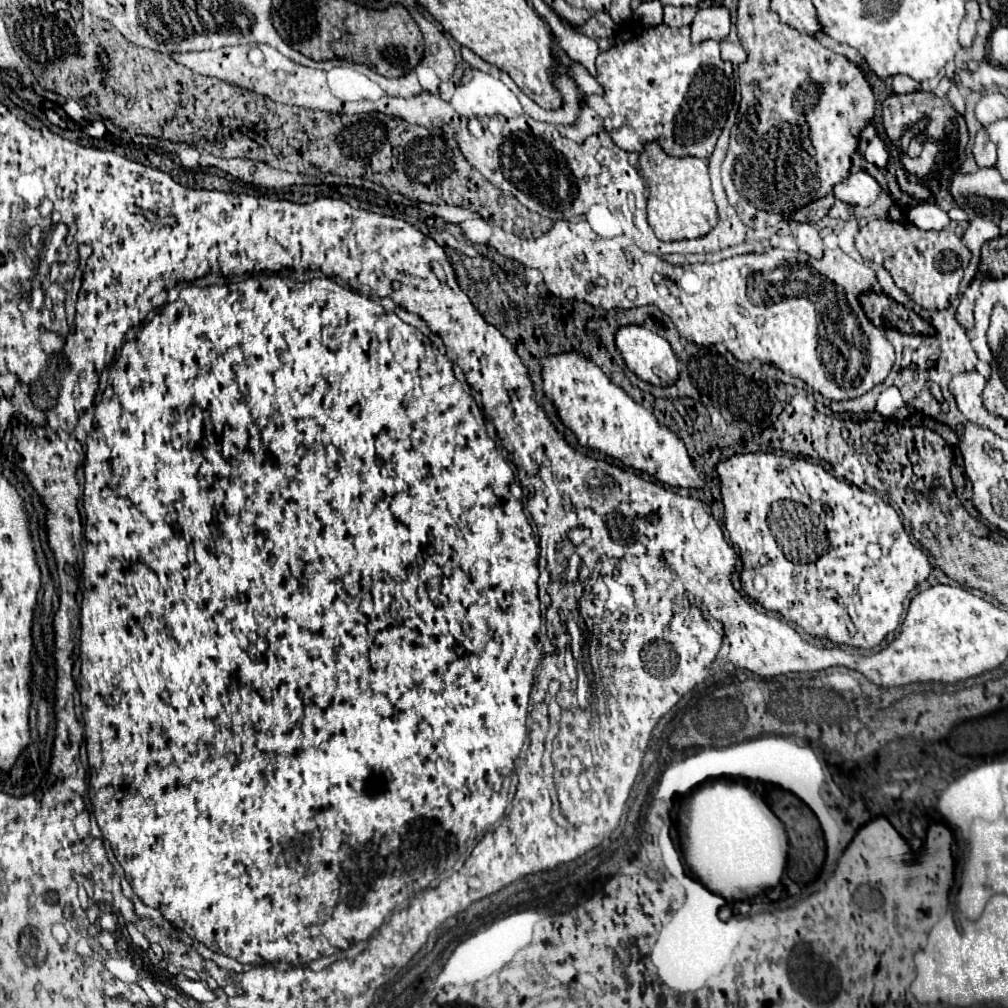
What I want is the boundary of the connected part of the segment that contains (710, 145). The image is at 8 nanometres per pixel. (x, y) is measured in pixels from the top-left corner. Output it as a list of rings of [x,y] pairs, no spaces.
[[[634,25],[616,33],[616,45],[596,59],[598,83],[604,87],[604,99],[612,113],[604,119],[604,127],[610,131],[614,143],[624,151],[642,151],[644,143],[656,141],[668,155],[686,157],[694,155],[708,159],[714,151],[716,139],[726,123],[726,115],[734,99],[734,75],[732,63],[720,59],[720,43],[704,41],[698,47],[690,43],[690,27],[644,27]]]

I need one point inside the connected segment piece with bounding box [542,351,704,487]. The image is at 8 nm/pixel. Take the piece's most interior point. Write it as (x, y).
(602, 416)

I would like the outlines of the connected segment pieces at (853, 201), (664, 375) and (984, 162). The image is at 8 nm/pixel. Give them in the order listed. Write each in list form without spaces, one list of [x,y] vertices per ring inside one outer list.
[[[866,171],[848,175],[848,179],[836,185],[834,189],[836,199],[846,201],[850,205],[862,205],[862,207],[870,207],[880,193],[882,193],[882,187]]]
[[[624,325],[618,327],[616,331],[616,347],[622,353],[628,369],[632,373],[636,373],[640,379],[664,387],[664,385],[672,385],[678,379],[678,359],[670,347],[670,343],[666,339],[662,339],[660,335],[656,335],[654,331],[640,327],[640,325]]]
[[[984,129],[978,131],[972,153],[974,153],[974,159],[980,167],[994,167],[996,165],[996,145],[988,139],[988,133]]]

